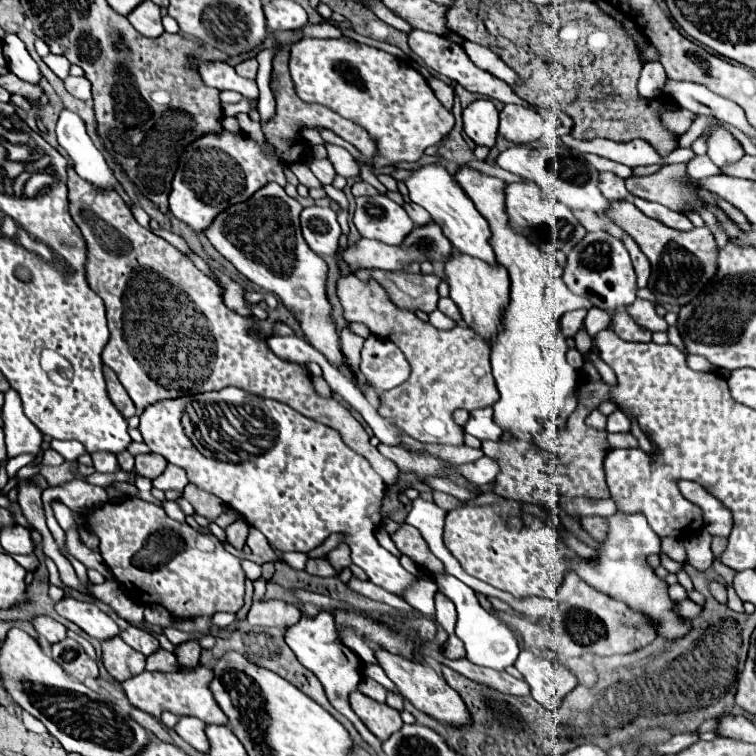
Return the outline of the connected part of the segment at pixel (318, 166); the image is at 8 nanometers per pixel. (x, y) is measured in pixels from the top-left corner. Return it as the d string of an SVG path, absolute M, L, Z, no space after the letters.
M321 158L321 160L315 160L311 164L311 172L319 178L321 184L331 184L333 178L335 178L335 168L331 164L329 158Z

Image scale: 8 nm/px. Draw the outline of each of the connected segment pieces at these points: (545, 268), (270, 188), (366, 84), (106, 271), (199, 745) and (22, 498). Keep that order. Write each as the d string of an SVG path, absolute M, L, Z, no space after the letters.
M459 166L455 178L465 194L473 200L475 208L489 222L497 262L507 268L511 278L511 302L503 314L503 330L497 334L491 348L491 368L501 394L493 404L495 422L513 438L535 444L533 434L543 430L541 420L567 414L567 398L577 390L579 384L579 372L565 360L567 342L559 328L561 316L567 310L589 310L593 304L587 298L573 294L565 286L561 266L547 262L535 244L509 230L507 214L503 210L503 180L485 176L467 166Z
M269 182L249 200L227 208L225 214L221 212L213 226L205 230L205 236L241 274L283 300L299 320L305 338L329 360L329 364L347 374L359 390L369 390L369 384L363 382L361 376L355 376L345 362L337 324L331 316L333 306L327 296L329 266L321 256L309 250L309 244L303 238L299 220L301 210L303 206L299 200L291 198L277 182Z
M301 38L293 42L289 72L295 92L303 102L327 106L367 130L373 142L377 142L377 154L373 156L375 170L395 162L417 162L425 148L439 144L451 132L455 122L453 114L441 106L417 70L403 70L395 56L351 38Z
M73 168L69 172L69 212L73 220L81 226L81 232L89 246L89 260L87 260L87 282L89 286L103 298L107 308L107 322L111 338L103 348L103 362L117 374L119 382L135 402L137 410L141 412L145 406L165 400L165 398L179 398L187 394L199 394L209 390L221 390L227 386L241 388L261 398L273 398L279 402L289 404L293 410L301 412L303 416L317 420L321 424L331 426L343 438L343 442L355 450L357 454L365 456L371 468L383 478L387 486L393 486L399 478L397 466L383 458L377 448L371 446L369 434L363 426L351 416L351 412L339 404L335 398L321 398L315 394L311 386L311 376L307 374L303 364L293 364L287 360L277 358L265 340L259 340L249 334L249 328L255 324L249 316L239 316L223 306L219 286L205 276L183 252L171 246L161 236L153 234L151 230L143 228L131 208L123 202L117 192L103 192L91 186L89 182L81 180Z
M179 718L179 722L175 724L175 732L185 742L189 742L199 752L207 752L209 750L209 740L207 740L203 728L205 728L205 722L201 722L199 718Z
M21 480L19 482L19 496L17 496L17 502L21 506L21 512L23 516L27 518L27 522L39 530L43 536L49 536L49 528L47 528L47 522L45 522L45 510L43 510L43 500L41 500L41 490L27 482L27 480Z

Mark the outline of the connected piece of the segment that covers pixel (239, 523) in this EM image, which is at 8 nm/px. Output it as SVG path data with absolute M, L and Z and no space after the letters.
M235 520L231 526L225 528L225 532L227 532L227 542L233 548L243 550L245 540L247 540L247 532L249 532L249 524L245 520Z

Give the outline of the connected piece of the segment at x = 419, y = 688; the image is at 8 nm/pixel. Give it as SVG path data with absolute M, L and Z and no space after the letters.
M375 648L375 658L377 662L383 666L385 674L393 680L393 684L397 686L397 690L403 694L403 698L411 700L415 708L419 708L421 712L437 718L439 722L451 724L451 726L461 726L469 722L469 712L465 702L461 700L461 696L447 686L445 678L439 676L431 664L427 662L409 662L409 658L397 658L397 654L389 654L387 650Z

